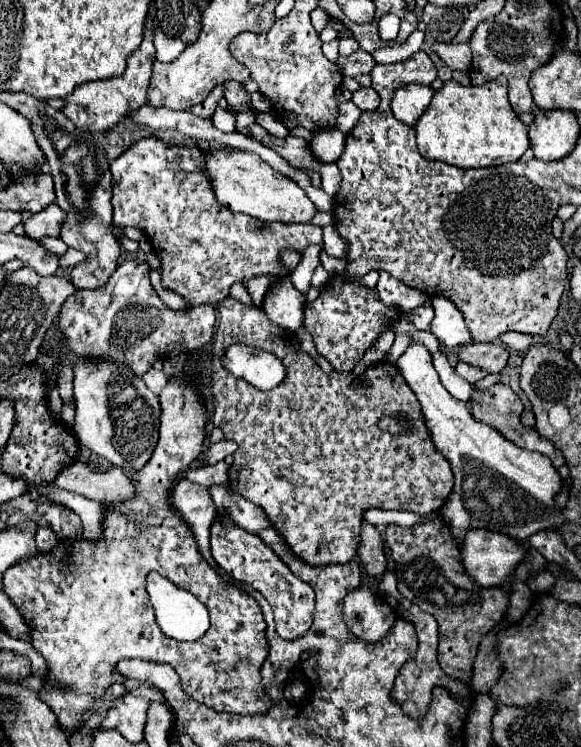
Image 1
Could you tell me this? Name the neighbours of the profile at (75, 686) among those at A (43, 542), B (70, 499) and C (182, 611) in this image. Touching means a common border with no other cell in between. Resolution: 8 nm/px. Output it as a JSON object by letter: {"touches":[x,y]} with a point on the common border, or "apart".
{"A":{"touches":[52,549]},"B":{"touches":[101,529]},"C":{"touches":[183,589]}}

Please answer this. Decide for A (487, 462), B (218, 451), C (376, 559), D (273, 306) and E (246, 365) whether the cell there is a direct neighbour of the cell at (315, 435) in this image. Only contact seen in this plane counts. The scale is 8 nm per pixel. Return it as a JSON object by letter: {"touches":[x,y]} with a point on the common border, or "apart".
{"A":{"touches":[429,431]},"B":{"touches":[234,442]},"C":{"touches":[358,544]},"D":{"touches":[274,323]},"E":{"touches":[245,379]}}

